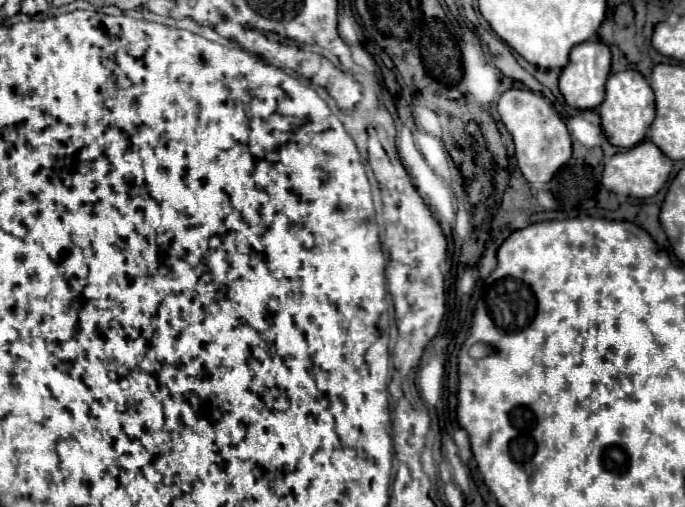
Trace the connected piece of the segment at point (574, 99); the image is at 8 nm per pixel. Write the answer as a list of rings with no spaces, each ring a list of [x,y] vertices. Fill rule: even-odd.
[[[591,39],[591,41],[575,45],[571,49],[569,63],[563,69],[563,77],[559,77],[559,89],[563,83],[563,97],[565,97],[567,105],[577,107],[577,109],[599,107],[605,97],[605,81],[609,77],[609,71],[611,71],[611,51],[603,41]]]

